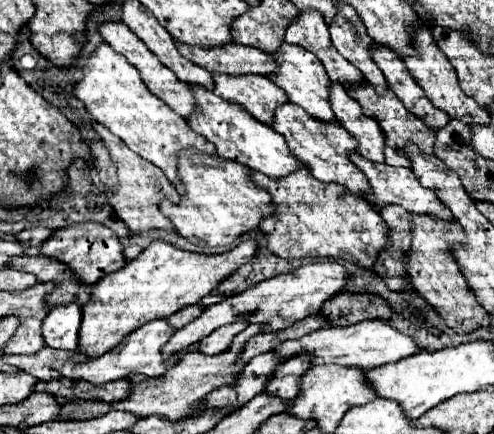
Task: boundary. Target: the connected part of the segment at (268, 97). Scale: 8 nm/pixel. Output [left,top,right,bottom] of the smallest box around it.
[212,72,288,124]

